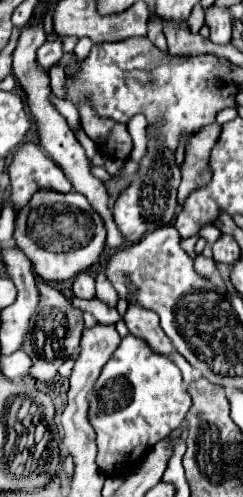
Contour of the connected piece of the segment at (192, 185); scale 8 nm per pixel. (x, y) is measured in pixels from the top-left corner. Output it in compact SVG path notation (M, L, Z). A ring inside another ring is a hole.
M220 124L206 126L194 140L190 140L190 148L186 160L182 164L182 182L178 186L178 202L184 206L184 200L198 188L204 188L210 182L210 150L220 136Z

